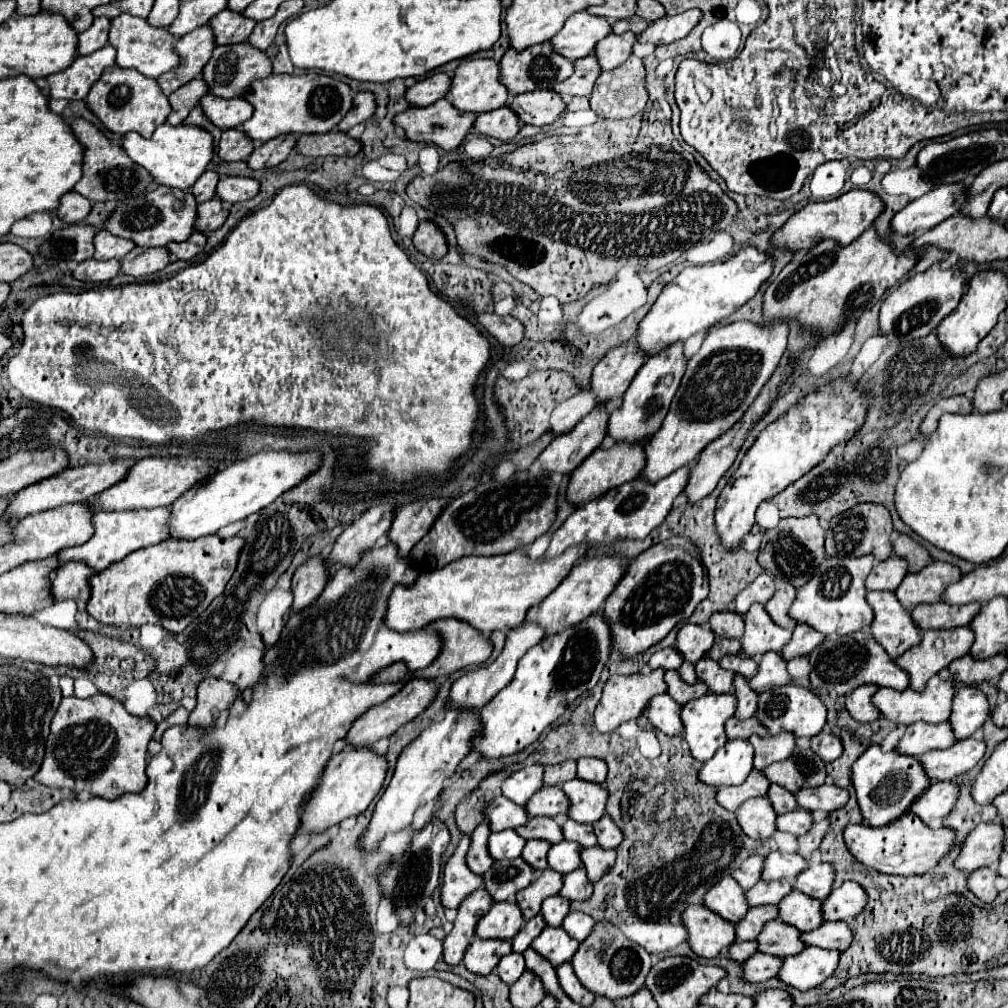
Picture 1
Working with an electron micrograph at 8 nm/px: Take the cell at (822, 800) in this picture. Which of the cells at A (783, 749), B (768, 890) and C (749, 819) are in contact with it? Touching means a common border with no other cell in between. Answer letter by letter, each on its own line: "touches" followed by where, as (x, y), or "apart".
A: apart
B: apart
C: apart

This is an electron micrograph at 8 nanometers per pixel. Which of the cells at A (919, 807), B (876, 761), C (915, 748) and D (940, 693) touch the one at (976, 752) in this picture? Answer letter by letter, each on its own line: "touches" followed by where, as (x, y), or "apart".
A: touches (943, 780)
B: touches (923, 769)
C: touches (936, 749)
D: apart

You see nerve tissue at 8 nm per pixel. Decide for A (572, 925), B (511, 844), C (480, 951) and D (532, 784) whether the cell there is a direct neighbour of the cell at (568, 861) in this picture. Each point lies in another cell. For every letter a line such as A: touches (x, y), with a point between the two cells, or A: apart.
A: apart
B: apart
C: apart
D: apart

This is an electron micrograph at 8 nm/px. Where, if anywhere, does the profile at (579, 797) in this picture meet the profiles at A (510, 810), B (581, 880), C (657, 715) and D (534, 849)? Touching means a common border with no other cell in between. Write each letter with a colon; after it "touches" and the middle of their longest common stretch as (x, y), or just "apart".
A: apart
B: apart
C: apart
D: apart

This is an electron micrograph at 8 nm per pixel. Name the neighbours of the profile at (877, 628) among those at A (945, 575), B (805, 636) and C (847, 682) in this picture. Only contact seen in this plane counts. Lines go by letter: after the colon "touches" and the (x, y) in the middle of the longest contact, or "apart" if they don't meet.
A: touches (899, 603)
B: apart
C: touches (880, 644)

